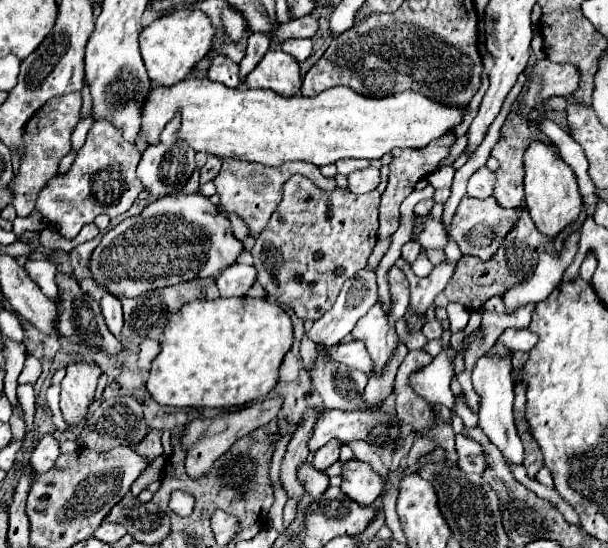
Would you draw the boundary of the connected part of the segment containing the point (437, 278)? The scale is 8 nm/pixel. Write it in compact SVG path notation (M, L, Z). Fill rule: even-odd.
M398 259L396 261L396 267L400 267L408 281L410 281L410 307L416 311L416 315L412 317L412 321L408 323L410 331L420 331L422 325L424 325L424 311L434 303L434 297L438 293L444 291L446 283L450 281L450 277L454 275L454 269L456 269L456 263L448 263L448 261L442 261L440 265L436 265L430 273L430 277L416 277L412 271L410 271L410 263L406 263L404 259Z

